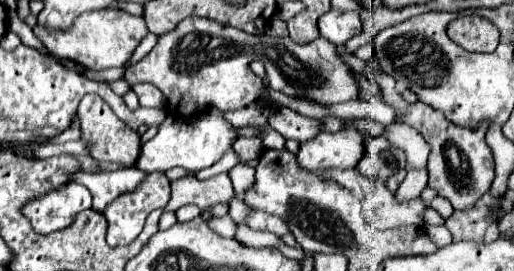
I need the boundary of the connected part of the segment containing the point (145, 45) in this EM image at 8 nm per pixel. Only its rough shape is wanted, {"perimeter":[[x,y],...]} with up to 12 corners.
{"perimeter":[[148,33],[140,42],[128,62],[136,64],[157,43],[158,37]]}

